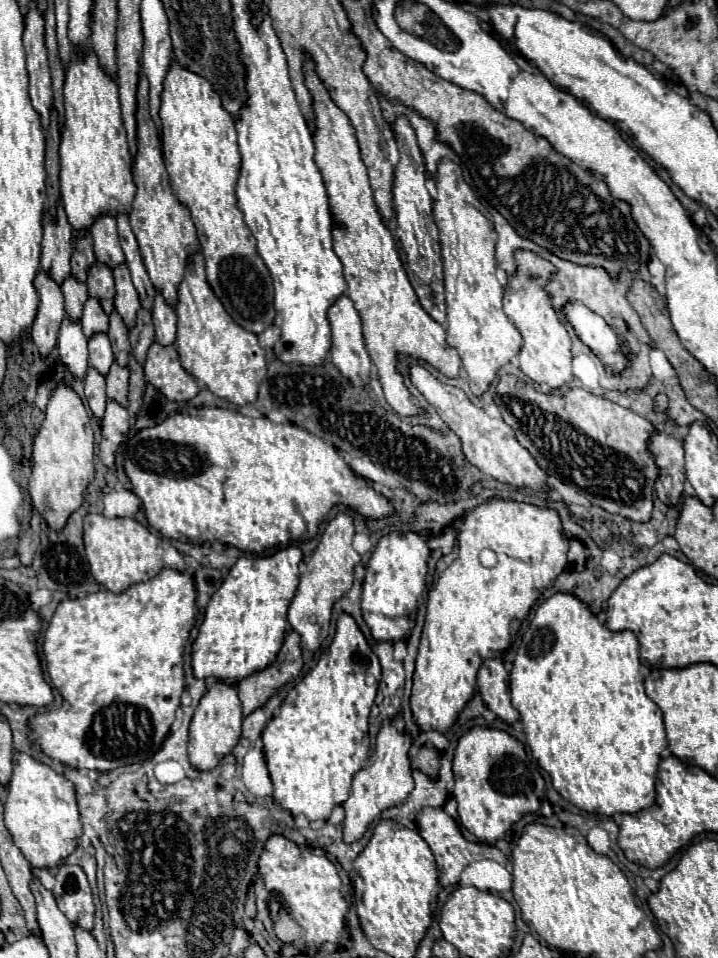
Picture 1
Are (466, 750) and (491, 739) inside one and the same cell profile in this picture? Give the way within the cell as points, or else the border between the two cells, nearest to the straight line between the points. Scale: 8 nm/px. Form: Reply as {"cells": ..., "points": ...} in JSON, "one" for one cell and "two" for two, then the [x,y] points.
{"cells":"one","points":[[467,744]]}

